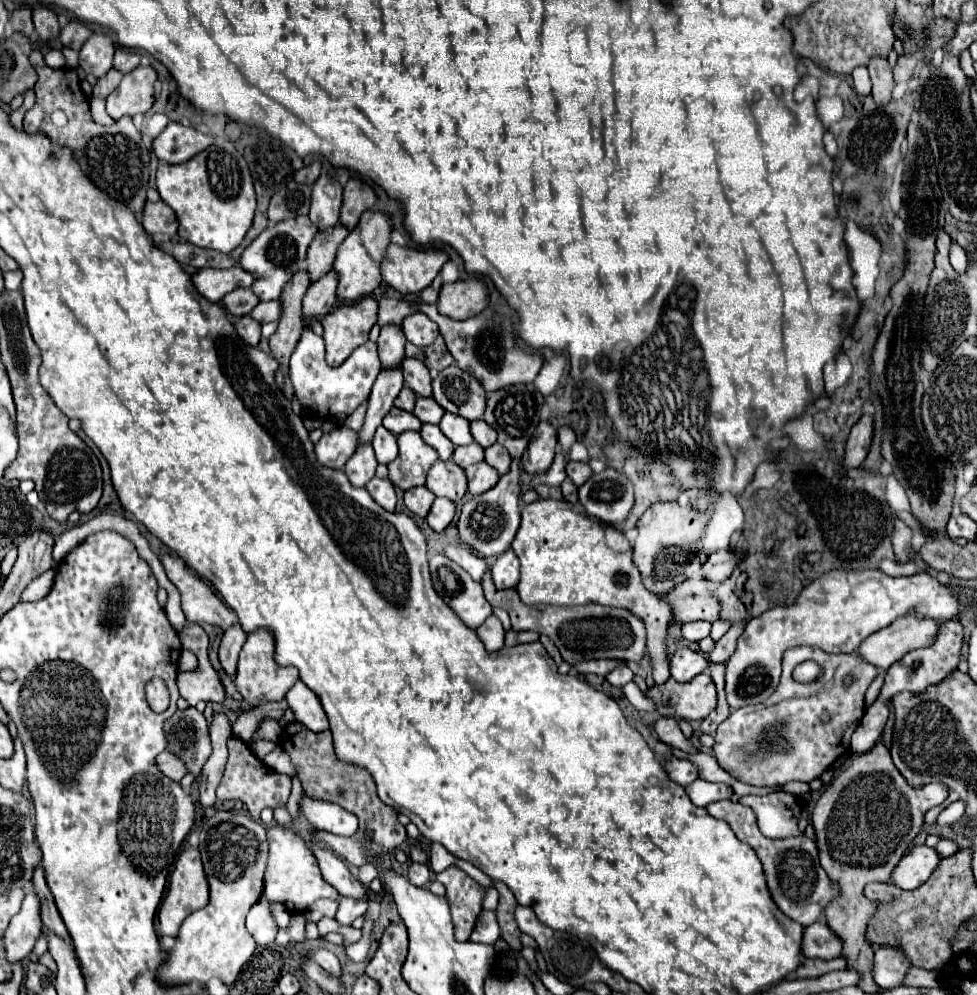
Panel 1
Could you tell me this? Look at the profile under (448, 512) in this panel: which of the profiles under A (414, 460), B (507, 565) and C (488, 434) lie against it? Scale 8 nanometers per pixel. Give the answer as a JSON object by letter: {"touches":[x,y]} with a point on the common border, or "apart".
{"A":"apart","B":"apart","C":"apart"}

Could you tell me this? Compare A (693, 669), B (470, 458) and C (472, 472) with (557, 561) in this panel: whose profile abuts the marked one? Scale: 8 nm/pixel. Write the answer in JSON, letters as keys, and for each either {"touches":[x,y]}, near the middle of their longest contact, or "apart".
{"A":{"touches":[669,666]},"B":"apart","C":"apart"}

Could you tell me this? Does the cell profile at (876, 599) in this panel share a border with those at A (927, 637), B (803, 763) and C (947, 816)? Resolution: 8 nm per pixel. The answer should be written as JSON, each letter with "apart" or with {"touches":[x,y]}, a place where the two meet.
{"A":{"touches":[900,616]},"B":{"touches":[749,706]},"C":"apart"}

